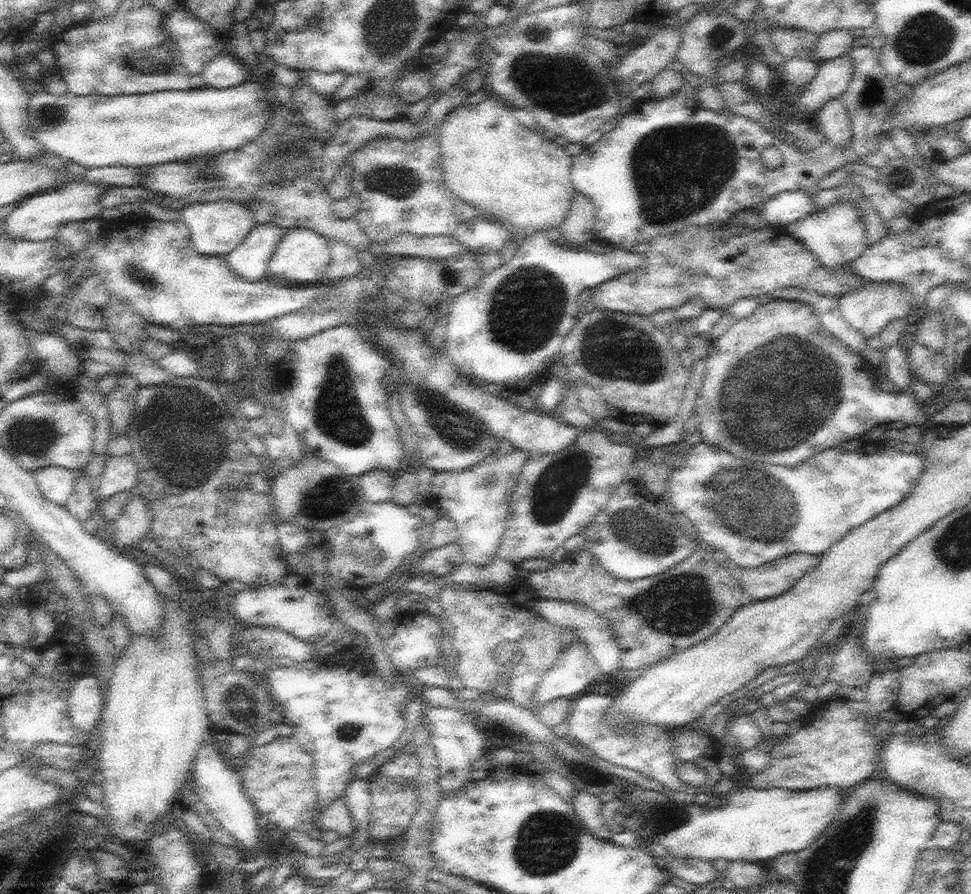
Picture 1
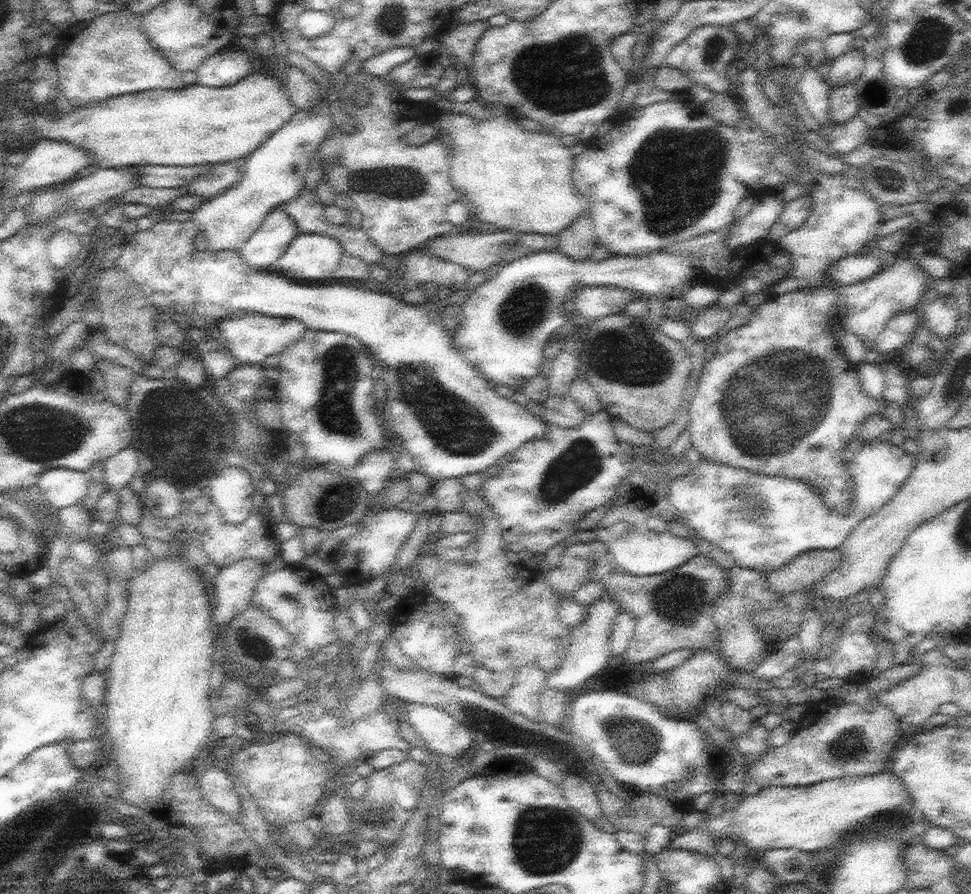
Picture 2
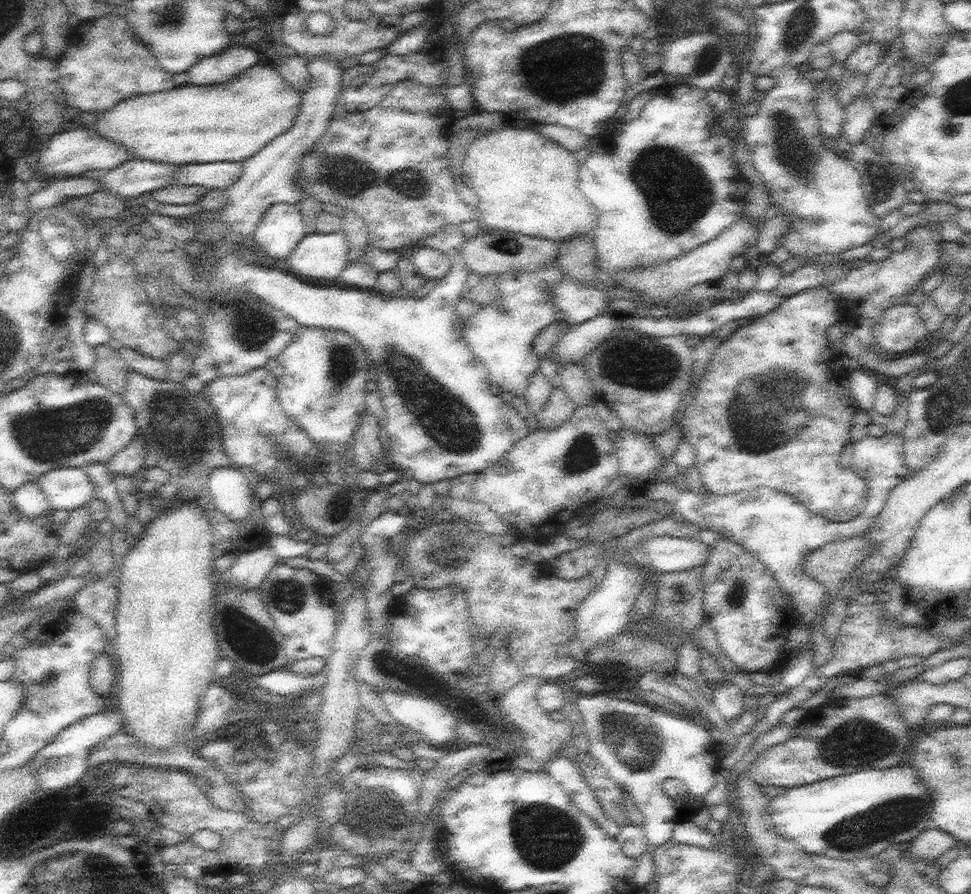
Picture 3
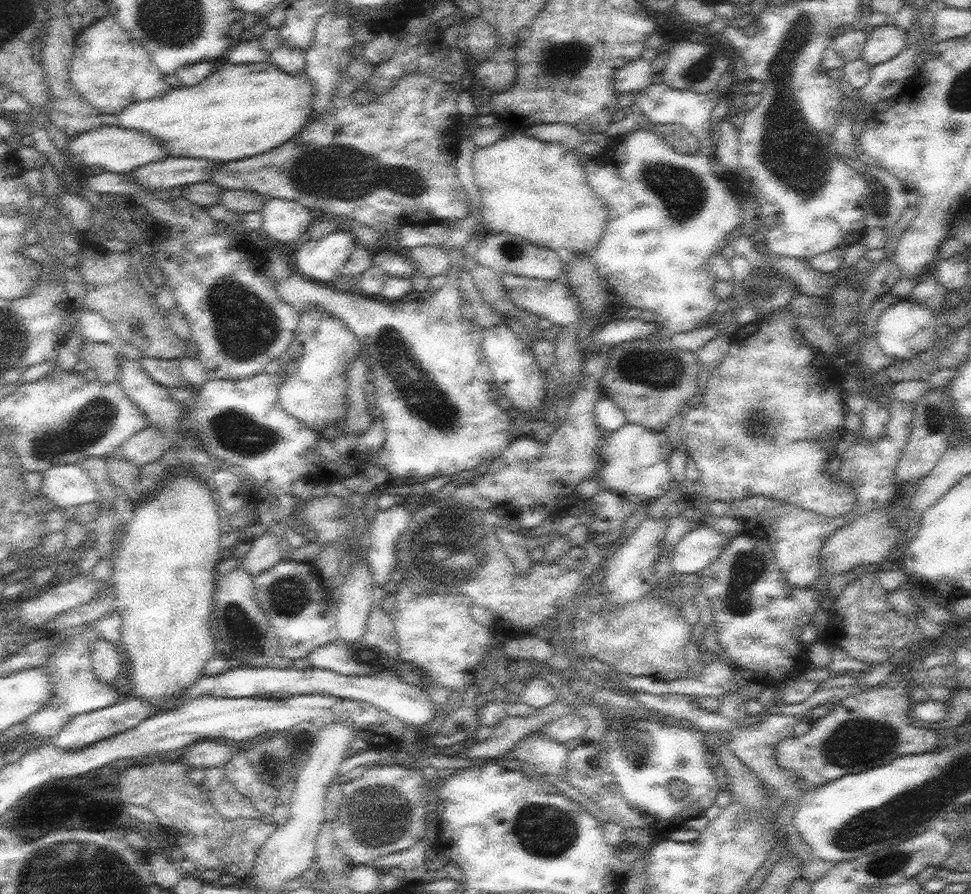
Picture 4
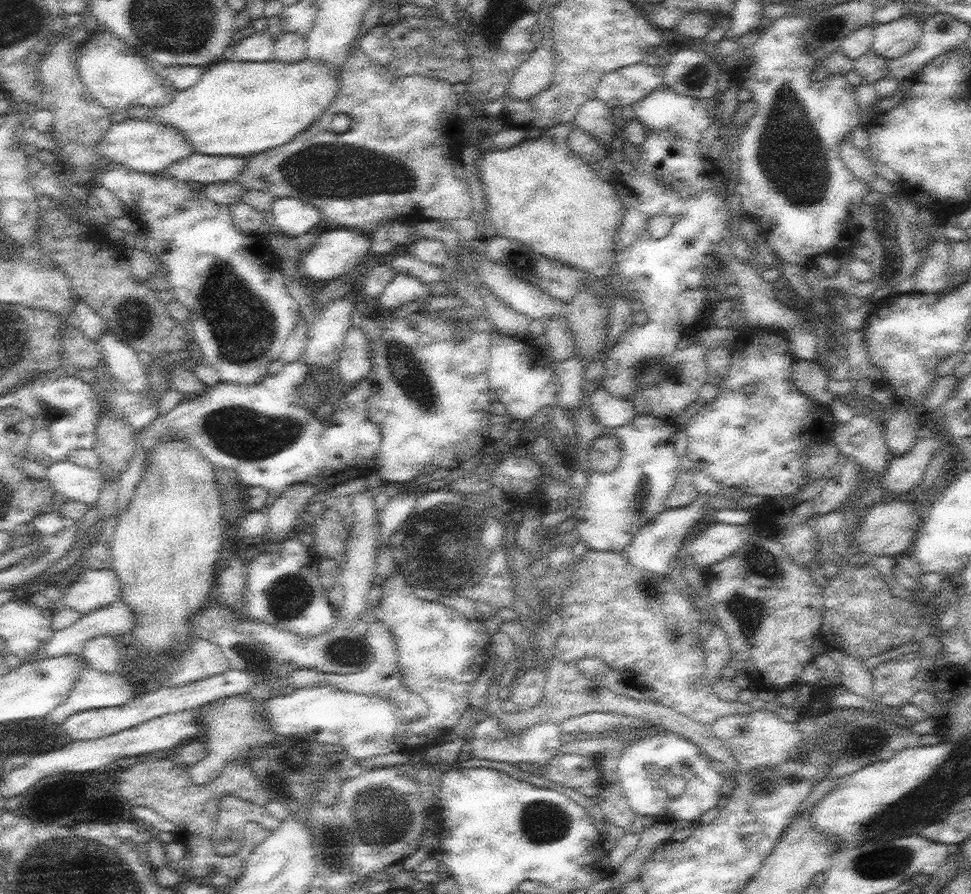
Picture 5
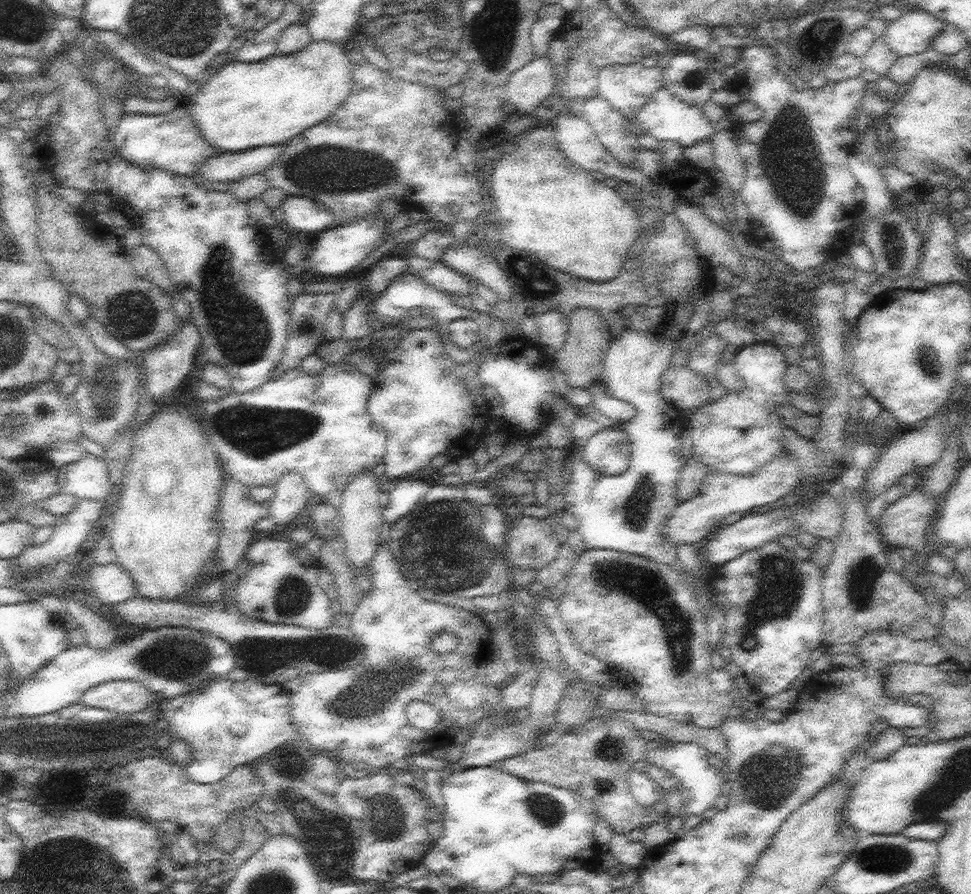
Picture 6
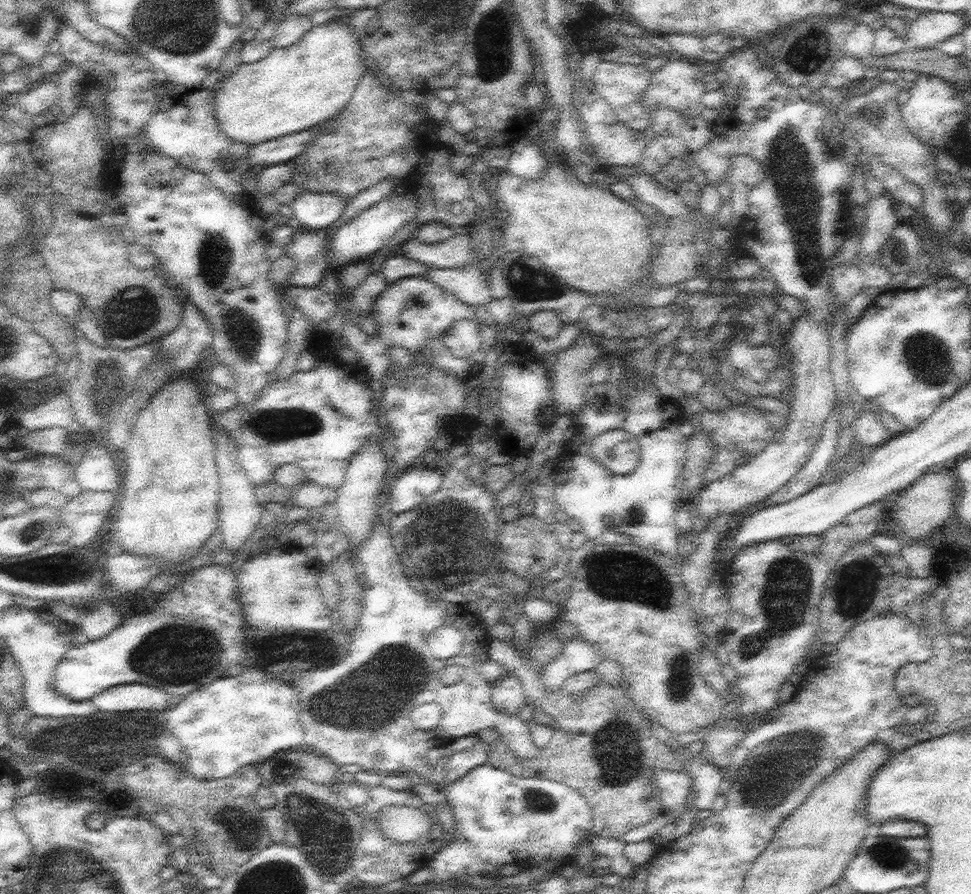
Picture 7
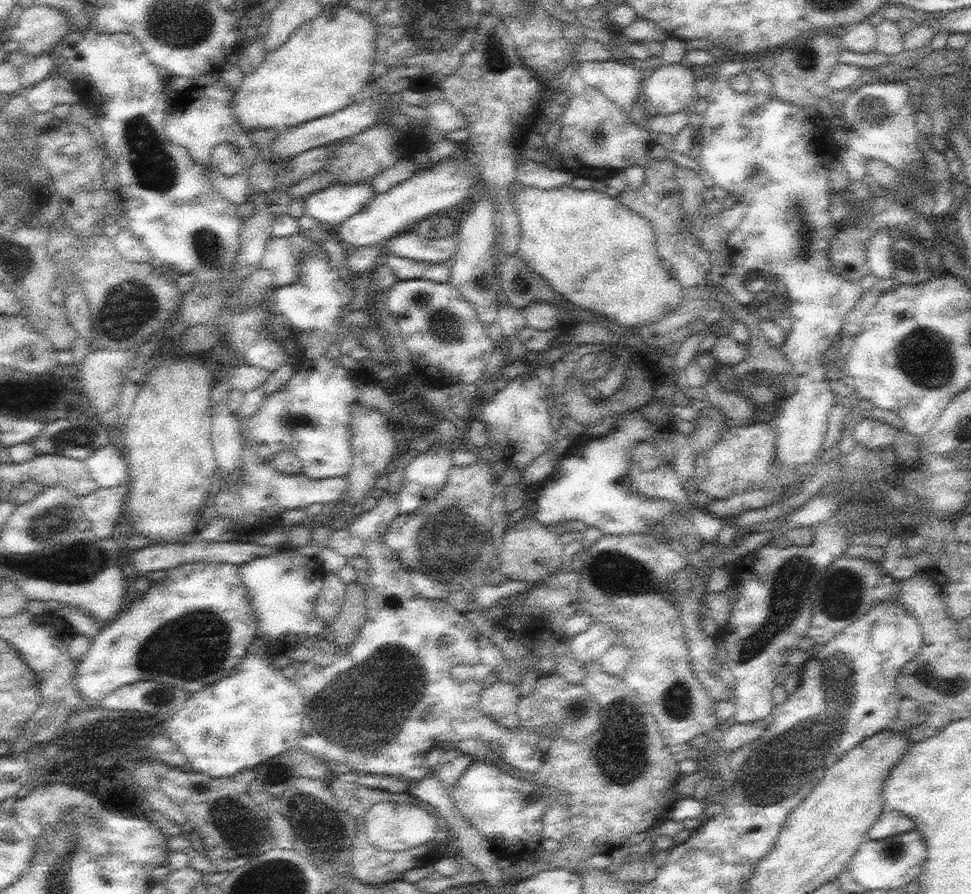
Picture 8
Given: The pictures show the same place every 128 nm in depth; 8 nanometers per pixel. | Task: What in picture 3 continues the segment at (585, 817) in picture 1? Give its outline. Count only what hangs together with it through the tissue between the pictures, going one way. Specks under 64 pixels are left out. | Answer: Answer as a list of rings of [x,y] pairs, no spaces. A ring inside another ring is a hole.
[[[556,754],[549,763],[546,772],[570,795],[571,802],[576,806],[576,809],[590,816],[602,829],[607,831],[608,835],[618,836],[621,827],[604,813],[600,800],[588,785],[582,770],[576,763],[571,762],[568,756]]]

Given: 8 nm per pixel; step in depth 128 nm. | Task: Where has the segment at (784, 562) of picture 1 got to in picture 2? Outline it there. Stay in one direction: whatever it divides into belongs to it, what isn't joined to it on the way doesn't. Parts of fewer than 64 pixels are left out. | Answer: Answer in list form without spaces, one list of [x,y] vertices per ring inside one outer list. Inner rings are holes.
[[[814,550],[800,554],[794,561],[766,573],[768,588],[779,596],[786,596],[814,585],[836,566],[843,555],[838,550]]]

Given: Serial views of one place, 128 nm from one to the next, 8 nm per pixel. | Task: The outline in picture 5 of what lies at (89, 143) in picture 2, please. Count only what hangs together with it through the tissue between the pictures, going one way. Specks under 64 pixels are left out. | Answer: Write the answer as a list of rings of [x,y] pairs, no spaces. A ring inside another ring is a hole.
[[[308,58],[287,64],[280,60],[268,62],[242,62],[240,60],[216,62],[205,70],[201,79],[186,90],[177,91],[174,99],[162,106],[136,105],[129,109],[127,118],[134,120],[160,120],[184,134],[194,153],[208,156],[254,156],[290,142],[303,133],[322,116],[324,110],[338,97],[340,89],[339,70],[322,62],[310,62]]]

